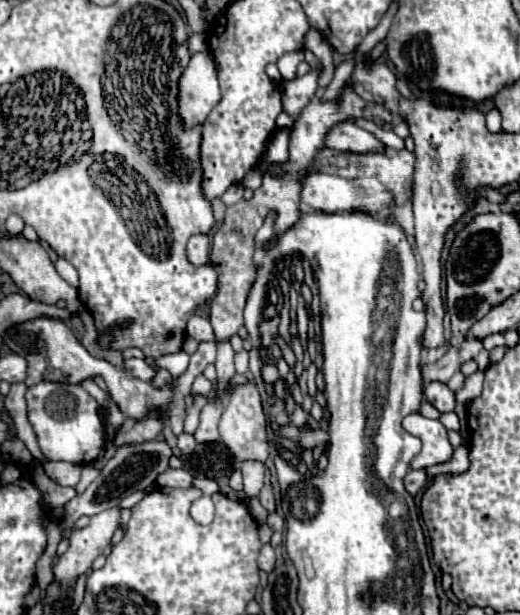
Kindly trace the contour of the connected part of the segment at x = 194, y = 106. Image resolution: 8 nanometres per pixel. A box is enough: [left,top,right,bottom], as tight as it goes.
[178,53,220,129]

